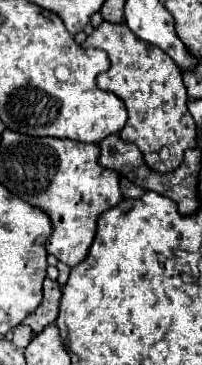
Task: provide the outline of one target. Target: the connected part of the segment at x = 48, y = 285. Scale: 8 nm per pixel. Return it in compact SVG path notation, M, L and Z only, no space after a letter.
M44 278L44 298L38 306L38 310L34 314L30 314L30 318L26 318L26 326L30 326L34 330L34 334L38 334L44 326L56 322L58 318L58 304L60 304L60 286L56 280Z

